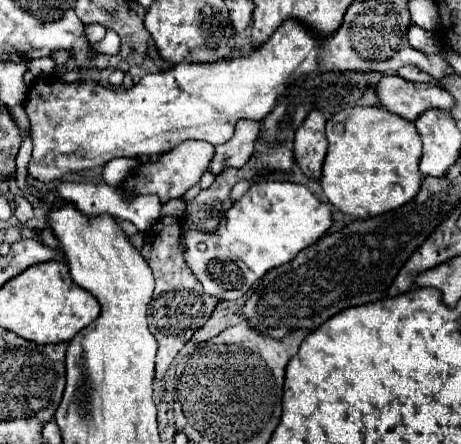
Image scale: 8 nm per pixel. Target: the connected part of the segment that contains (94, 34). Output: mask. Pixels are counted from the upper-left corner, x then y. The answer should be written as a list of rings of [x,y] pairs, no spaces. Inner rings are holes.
[[[88,24],[86,26],[86,38],[88,38],[90,44],[96,44],[96,42],[104,40],[104,36],[106,36],[106,28],[104,26],[100,26],[100,24]]]

